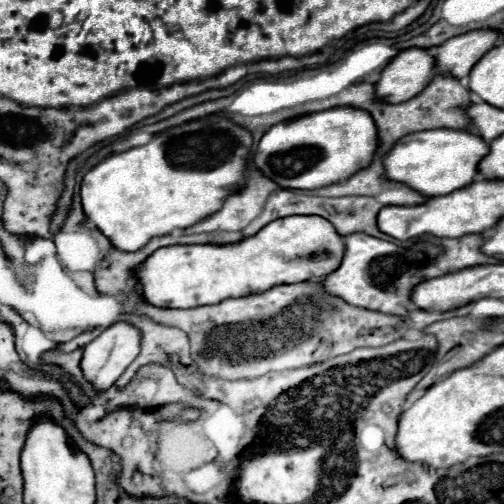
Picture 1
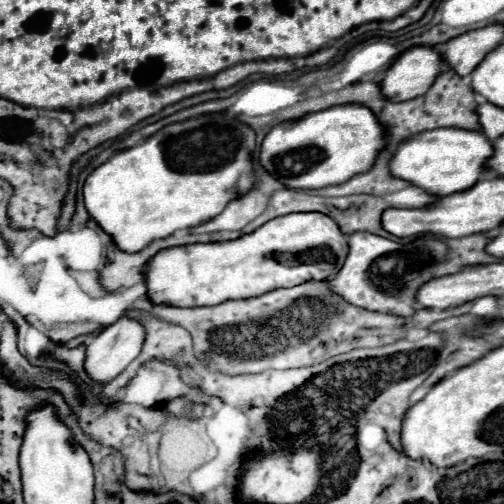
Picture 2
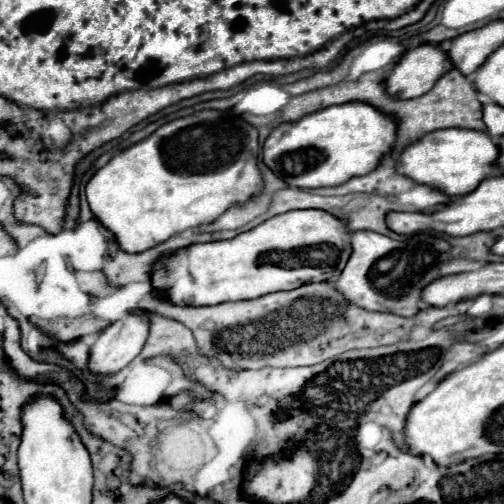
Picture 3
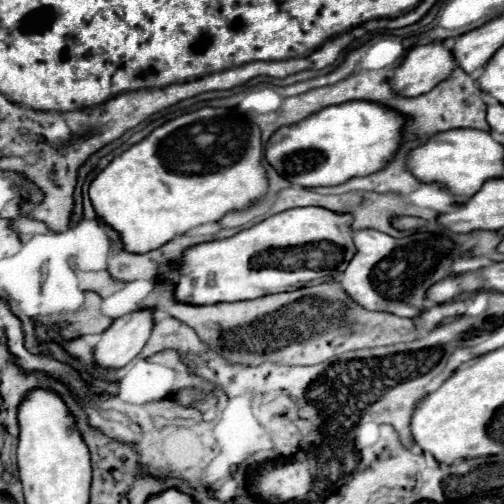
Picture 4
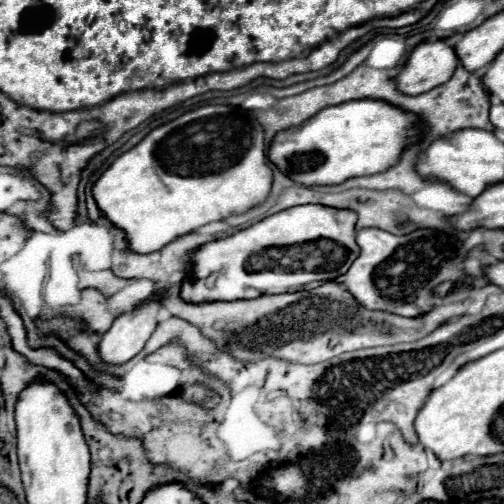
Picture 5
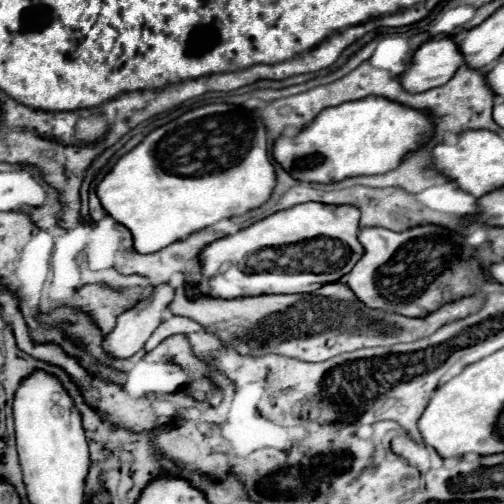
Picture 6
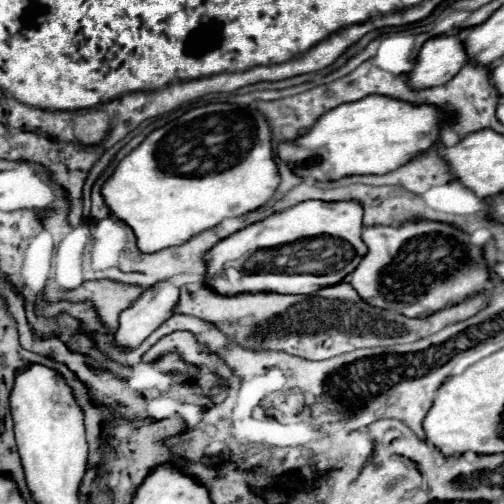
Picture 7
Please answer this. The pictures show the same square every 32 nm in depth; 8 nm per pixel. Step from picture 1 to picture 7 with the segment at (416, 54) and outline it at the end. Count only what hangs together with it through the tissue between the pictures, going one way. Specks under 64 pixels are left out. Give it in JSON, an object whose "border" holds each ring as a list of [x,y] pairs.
{"border":[[[442,34],[424,42],[414,68],[406,74],[406,84],[412,90],[424,90],[446,84],[468,62],[460,52],[462,40],[456,34]]]}

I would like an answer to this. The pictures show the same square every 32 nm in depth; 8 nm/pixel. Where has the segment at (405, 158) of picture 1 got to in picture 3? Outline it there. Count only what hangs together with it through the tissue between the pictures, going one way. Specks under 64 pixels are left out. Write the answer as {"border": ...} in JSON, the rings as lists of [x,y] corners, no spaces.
{"border":[[[446,128],[428,132],[420,140],[408,144],[398,156],[396,172],[414,180],[416,184],[444,192],[448,196],[458,196],[460,192],[472,192],[480,180],[496,172],[496,168],[492,168],[492,156],[496,156],[496,144],[486,132]]]}

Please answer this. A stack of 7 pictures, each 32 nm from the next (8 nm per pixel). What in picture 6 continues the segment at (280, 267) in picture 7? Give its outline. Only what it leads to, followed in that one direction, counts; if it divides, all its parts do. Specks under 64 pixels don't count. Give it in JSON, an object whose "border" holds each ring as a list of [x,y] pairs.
{"border":[[[320,202],[298,204],[288,210],[270,214],[264,220],[258,220],[252,226],[242,228],[232,236],[208,244],[198,256],[202,266],[200,282],[196,286],[186,286],[186,298],[196,300],[200,296],[212,296],[212,298],[232,300],[232,298],[246,298],[260,294],[296,294],[296,292],[314,292],[316,288],[320,288],[320,284],[326,282],[338,282],[344,274],[352,270],[352,264],[360,260],[360,252],[364,252],[364,248],[360,248],[360,242],[356,240],[358,220],[360,212],[356,212],[356,208],[344,208],[344,206],[336,208]]]}

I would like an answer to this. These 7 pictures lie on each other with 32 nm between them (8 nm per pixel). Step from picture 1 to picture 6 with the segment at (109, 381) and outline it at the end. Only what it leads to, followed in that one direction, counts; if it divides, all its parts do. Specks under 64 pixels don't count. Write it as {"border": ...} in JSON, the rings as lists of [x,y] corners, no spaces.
{"border":[[[160,284],[152,294],[140,300],[134,308],[122,312],[110,334],[104,336],[102,348],[110,358],[130,358],[152,336],[162,320],[164,308],[172,302],[174,290],[170,284]]]}

